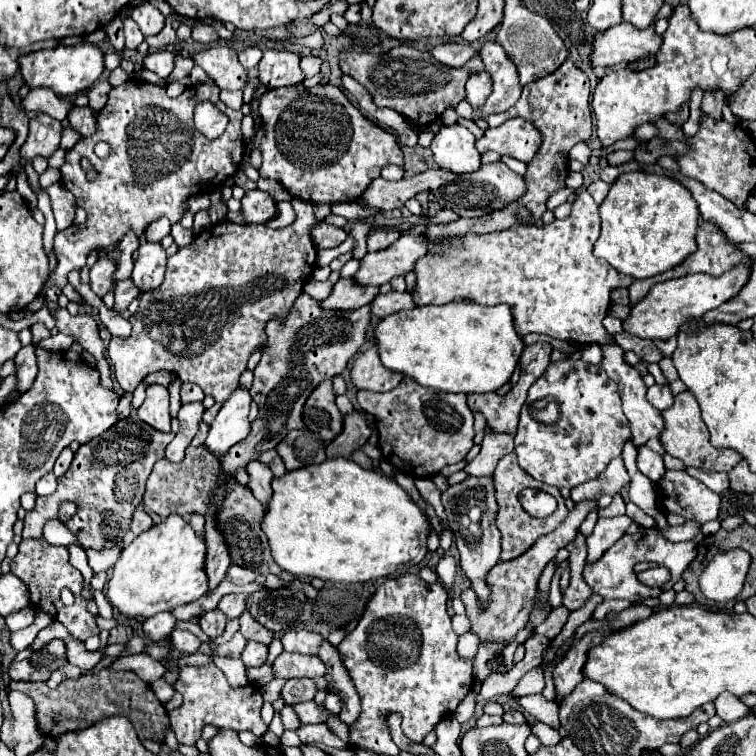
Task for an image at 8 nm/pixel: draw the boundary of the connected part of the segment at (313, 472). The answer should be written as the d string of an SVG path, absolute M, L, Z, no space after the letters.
M333 458L333 460L325 460L323 464L313 464L313 466L305 466L301 470L291 470L285 472L281 478L273 478L271 482L273 486L273 496L267 502L265 514L261 518L261 530L267 534L269 540L269 548L271 548L271 556L273 560L287 572L295 574L295 576L307 576L307 578L321 578L321 580L331 580L331 582L347 582L347 584L357 584L357 582L369 582L369 580L377 580L377 578L387 578L387 576L397 576L401 574L407 566L419 564L425 556L425 548L427 548L427 534L429 534L429 524L425 514L417 508L415 502L411 502L411 498L407 496L407 492L391 478L385 478L377 472L371 470L363 470L359 464L355 464L353 460L347 458Z

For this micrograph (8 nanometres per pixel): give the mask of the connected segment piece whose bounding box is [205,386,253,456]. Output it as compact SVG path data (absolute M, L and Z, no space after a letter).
M237 386L231 398L221 406L219 414L215 416L205 446L213 456L225 454L233 444L243 440L249 434L249 406L251 406L251 392L249 388Z

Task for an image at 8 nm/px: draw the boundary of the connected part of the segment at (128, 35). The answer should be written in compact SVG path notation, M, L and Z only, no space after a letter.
M127 16L127 18L123 20L123 26L125 26L125 46L131 48L131 50L135 50L135 48L143 42L145 36L141 34L139 26L135 24L135 20L133 20L131 16Z

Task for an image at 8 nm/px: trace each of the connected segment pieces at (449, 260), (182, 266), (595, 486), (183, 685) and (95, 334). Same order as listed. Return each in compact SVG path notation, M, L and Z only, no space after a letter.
M581 190L573 202L573 212L565 220L555 220L553 224L547 224L543 228L537 226L517 226L495 234L465 234L465 236L447 236L441 240L441 244L429 240L425 234L427 254L415 262L415 288L411 292L417 306L425 304L447 304L453 300L471 300L483 306L495 306L495 304L507 304L513 314L513 324L519 336L525 336L529 332L547 334L557 340L565 340L571 344L597 344L603 350L601 366L603 370L619 384L619 394L623 400L623 412L631 422L631 434L633 444L643 446L649 438L657 438L663 430L663 418L649 404L645 398L647 386L643 384L643 378L639 372L625 362L623 348L619 348L609 332L603 328L601 320L607 316L611 306L611 292L615 288L629 288L635 278L619 274L607 260L593 256L593 244L599 236L599 204L591 198L587 190Z
M293 198L291 206L297 218L281 230L267 228L265 224L233 224L225 220L201 230L191 244L179 248L177 254L167 260L163 284L153 292L141 294L139 310L129 318L133 336L125 340L111 338L107 346L115 378L125 392L133 392L147 374L169 370L183 382L201 386L201 390L207 396L213 396L217 404L223 404L229 398L229 392L237 386L239 376L247 368L249 354L255 346L265 342L265 320L289 312L293 300L301 294L315 268L317 248L311 232L321 220L315 218L313 206L305 200Z
M615 458L613 462L609 462L609 466L605 468L605 472L597 478L592 479L577 488L571 490L571 500L583 502L591 498L599 498L601 495L615 495L621 488L629 484L630 477L625 466L623 466L623 458Z
M215 664L179 668L179 682L175 684L175 690L183 694L183 704L169 712L169 720L179 744L195 746L207 724L235 732L249 730L255 736L263 736L267 732L267 724L261 720L263 696L259 688L253 684L243 688L231 688L225 674Z
M47 302L51 314L57 318L57 328L63 334L69 334L75 342L79 342L87 352L91 352L97 358L97 370L101 372L101 384L111 388L111 380L109 380L109 364L103 356L105 352L105 342L99 338L99 328L97 322L87 316L87 314L77 314L71 316L67 310L57 308L55 302Z

